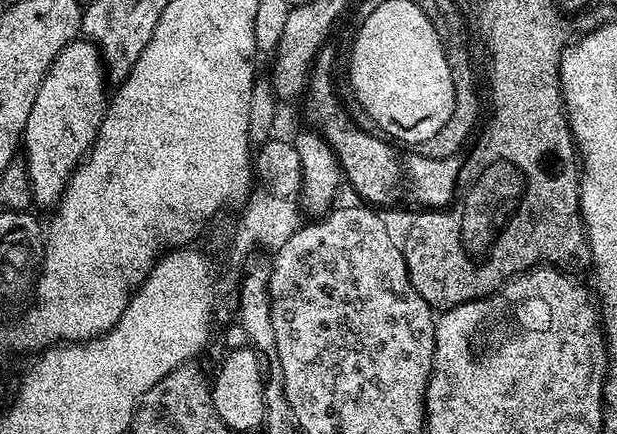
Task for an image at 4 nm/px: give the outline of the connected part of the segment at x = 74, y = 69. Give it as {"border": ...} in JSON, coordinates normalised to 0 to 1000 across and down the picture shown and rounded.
{"border":[[[139,90],[113,94],[86,136],[73,182],[66,182],[34,327],[47,394],[50,459],[58,475],[94,472],[115,396],[146,353],[177,240],[173,196],[177,180],[160,111]]]}

